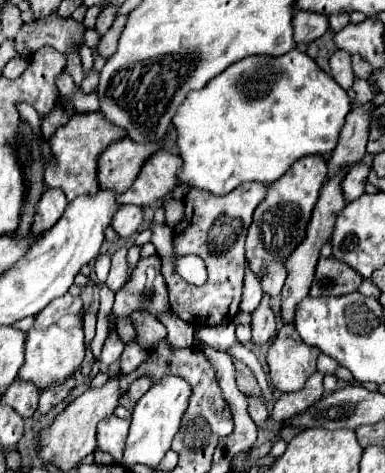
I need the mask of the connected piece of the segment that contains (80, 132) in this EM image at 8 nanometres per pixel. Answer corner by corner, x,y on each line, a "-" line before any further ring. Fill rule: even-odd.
86,112
86,114
74,114
68,124
60,126
54,136
50,138
52,154
56,156
56,166
46,166
44,182
48,188
60,188
64,190
68,202
72,202
76,196
92,194
100,190
98,184
98,158
100,154
114,142
122,140
126,136
124,128
116,128
110,120
104,118
100,112

